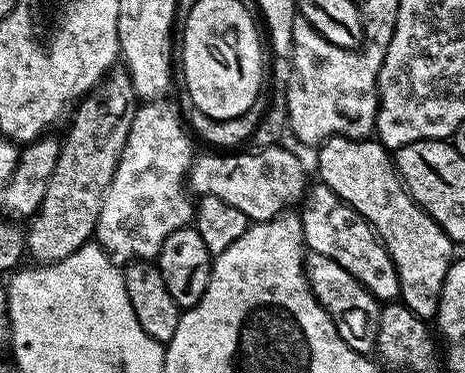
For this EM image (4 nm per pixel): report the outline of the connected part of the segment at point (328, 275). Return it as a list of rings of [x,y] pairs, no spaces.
[[[310,251],[305,256],[306,279],[310,282],[310,292],[320,301],[322,308],[332,317],[340,337],[356,349],[356,353],[369,356],[378,345],[378,322],[382,307],[380,301],[348,269],[336,265],[332,257],[324,257],[324,253]]]

